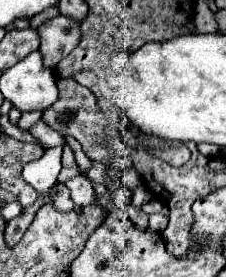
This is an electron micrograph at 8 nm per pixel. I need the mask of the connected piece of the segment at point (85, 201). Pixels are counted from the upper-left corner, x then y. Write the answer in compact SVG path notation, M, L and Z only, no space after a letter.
M78 175L78 177L72 177L66 187L70 189L70 197L74 201L76 207L84 207L84 205L92 205L96 203L94 201L94 189L92 189L92 183L90 179Z

